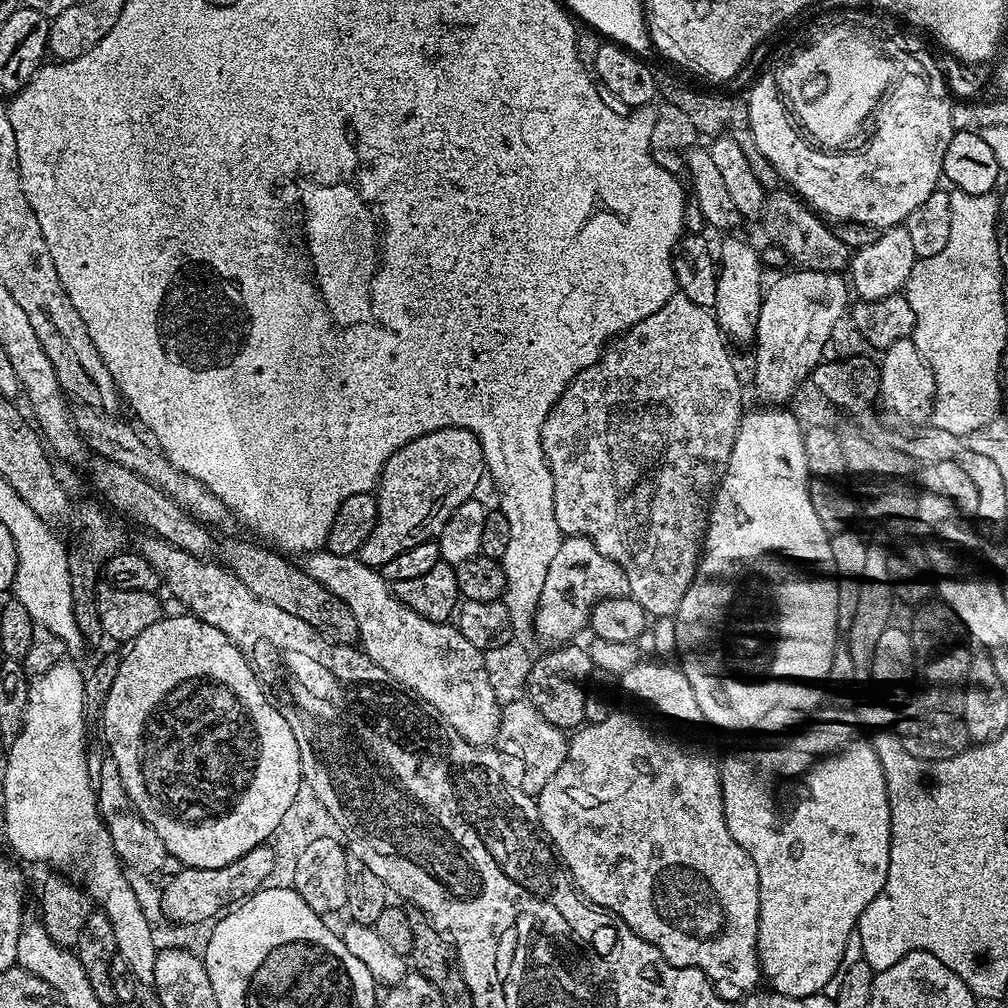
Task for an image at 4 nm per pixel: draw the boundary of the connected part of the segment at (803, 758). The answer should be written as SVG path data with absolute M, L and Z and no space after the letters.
M824 720L821 724L811 724L807 725L808 732L797 731L793 735L797 736L785 744L776 744L773 748L744 748L741 752L732 752L725 760L719 761L726 826L734 842L738 842L738 846L742 846L746 854L750 854L754 866L758 866L760 909L756 953L760 959L760 974L766 984L768 980L767 987L771 991L794 998L823 993L824 987L843 962L850 934L857 931L860 916L866 910L866 906L874 902L882 886L886 886L886 874L890 870L890 802L886 778L882 774L882 762L878 762L878 754L871 739L855 723L847 724L844 720Z

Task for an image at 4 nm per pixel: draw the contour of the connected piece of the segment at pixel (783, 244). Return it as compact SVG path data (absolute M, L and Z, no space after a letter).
M773 191L764 201L762 221L768 236L793 260L793 265L809 272L843 273L850 264L850 249L843 244L840 232L831 232L829 225L813 212L799 196L789 191Z

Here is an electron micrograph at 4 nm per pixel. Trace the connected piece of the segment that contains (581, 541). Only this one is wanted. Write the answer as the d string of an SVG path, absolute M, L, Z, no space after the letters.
M564 536L558 546L558 552L554 555L550 568L546 572L545 584L542 586L541 597L538 598L534 627L535 639L540 639L542 643L548 644L544 646L563 646L575 641L576 635L583 628L585 631L589 627L592 611L598 602L627 596L629 593L630 582L626 578L622 566L618 566L618 562L606 558L606 554L602 554L598 550L598 546L594 546L594 542L590 542L584 536Z

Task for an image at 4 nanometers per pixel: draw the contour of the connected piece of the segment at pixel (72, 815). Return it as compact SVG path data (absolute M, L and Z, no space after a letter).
M68 663L55 664L30 683L26 722L22 734L7 749L8 761L4 764L4 832L9 846L22 859L49 864L49 869L63 870L79 881L113 924L118 955L130 962L137 981L148 986L154 978L158 951L152 941L154 928L134 896L100 819L94 776L88 773L88 756L84 753L86 676Z

